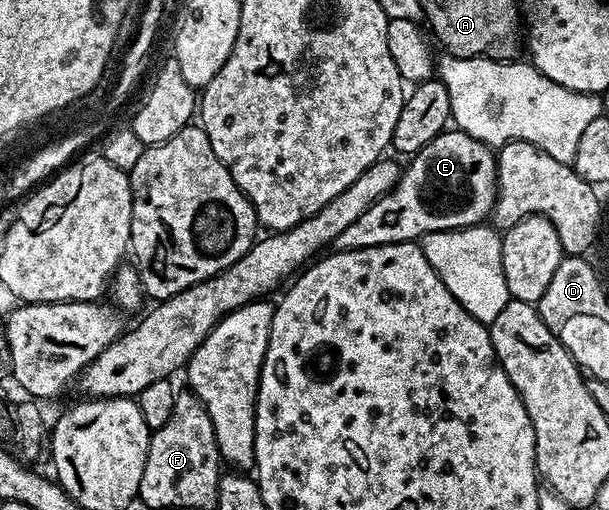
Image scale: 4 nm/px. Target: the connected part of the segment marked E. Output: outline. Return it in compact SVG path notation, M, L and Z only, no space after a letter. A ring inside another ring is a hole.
M451 128L420 151L412 155L411 164L404 167L400 182L383 198L376 200L368 208L367 214L343 230L333 245L336 251L370 248L377 245L412 243L422 239L425 234L433 232L457 231L461 228L476 227L486 221L493 211L497 200L497 158L494 149L458 128Z

